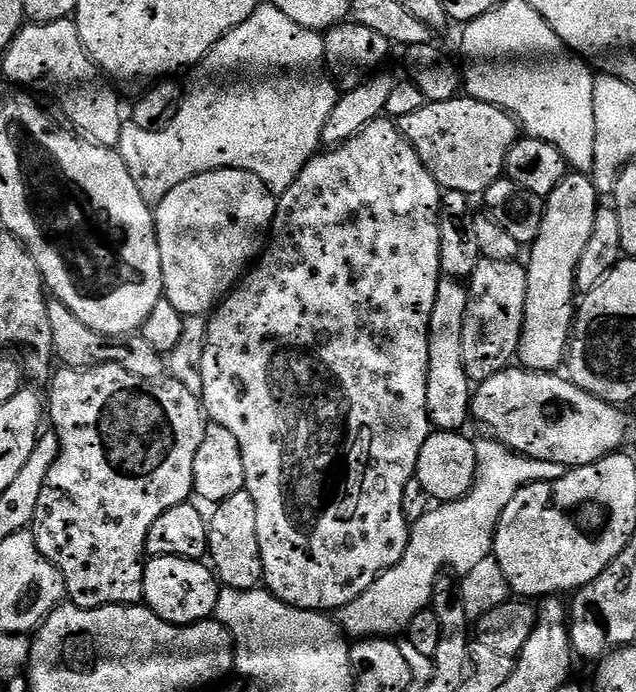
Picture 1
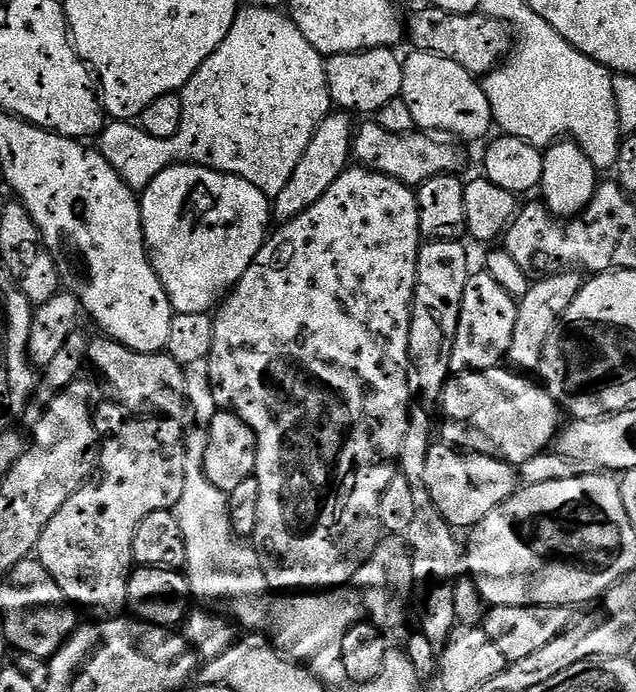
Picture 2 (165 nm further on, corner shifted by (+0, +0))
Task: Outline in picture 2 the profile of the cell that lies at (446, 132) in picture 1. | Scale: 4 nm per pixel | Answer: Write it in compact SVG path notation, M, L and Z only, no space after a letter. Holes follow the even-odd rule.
M369 122L355 129L352 138L352 155L355 163L371 172L386 174L409 186L418 186L438 174L459 173L464 164L464 156L455 148L457 145L443 144L443 139L423 130L413 130L404 134L394 134L386 126Z

